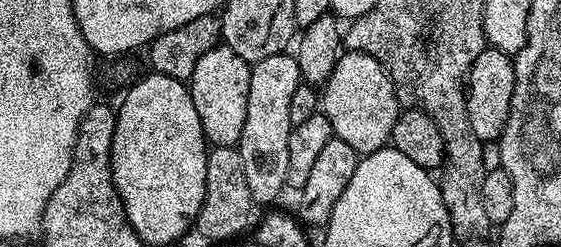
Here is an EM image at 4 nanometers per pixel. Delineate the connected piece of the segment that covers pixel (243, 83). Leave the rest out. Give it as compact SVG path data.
M219 46L208 50L196 70L192 70L188 87L196 114L200 114L200 126L206 135L207 145L215 148L232 148L237 145L240 130L244 130L244 117L248 114L248 78L250 65L236 50Z

